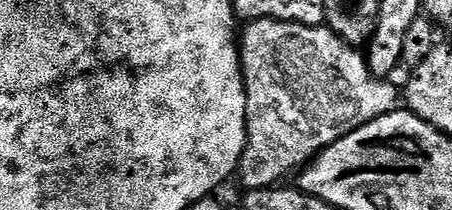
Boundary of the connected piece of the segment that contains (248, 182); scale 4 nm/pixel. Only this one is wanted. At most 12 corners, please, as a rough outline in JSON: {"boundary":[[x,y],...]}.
{"boundary":[[325,24],[240,33],[246,146],[268,189],[397,93]]}

